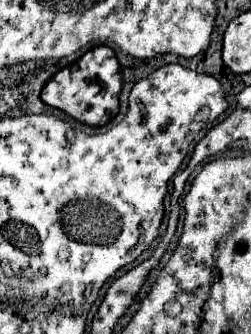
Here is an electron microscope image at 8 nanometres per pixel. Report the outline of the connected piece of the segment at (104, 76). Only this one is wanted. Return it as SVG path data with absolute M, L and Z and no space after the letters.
M96 46L88 50L82 58L78 58L78 62L54 74L44 86L40 98L44 104L64 110L78 122L84 122L88 126L104 126L118 114L120 90L122 90L122 74L114 50L108 46Z

